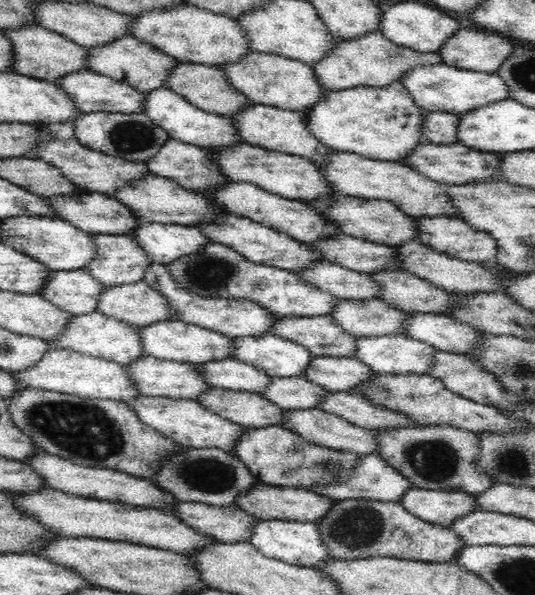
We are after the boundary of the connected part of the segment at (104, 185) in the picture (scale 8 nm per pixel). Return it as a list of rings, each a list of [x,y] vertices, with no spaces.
[[[56,122],[50,125],[38,123],[42,126],[42,137],[37,141],[36,153],[32,157],[40,157],[64,174],[64,178],[83,191],[97,191],[112,195],[118,188],[150,175],[150,170],[143,162],[131,162],[121,157],[106,155],[101,151],[94,151],[84,147],[75,136],[72,122]]]

